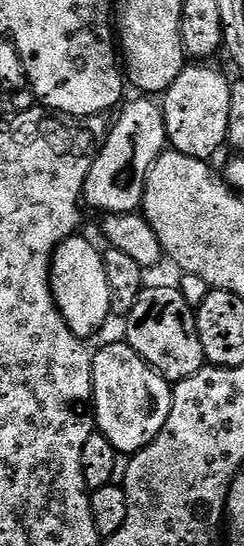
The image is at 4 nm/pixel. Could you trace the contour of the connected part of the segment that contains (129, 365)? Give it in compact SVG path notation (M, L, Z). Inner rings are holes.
M126 341L111 342L94 351L93 417L98 433L104 434L120 455L130 456L144 450L165 428L171 411L172 383L166 382Z

